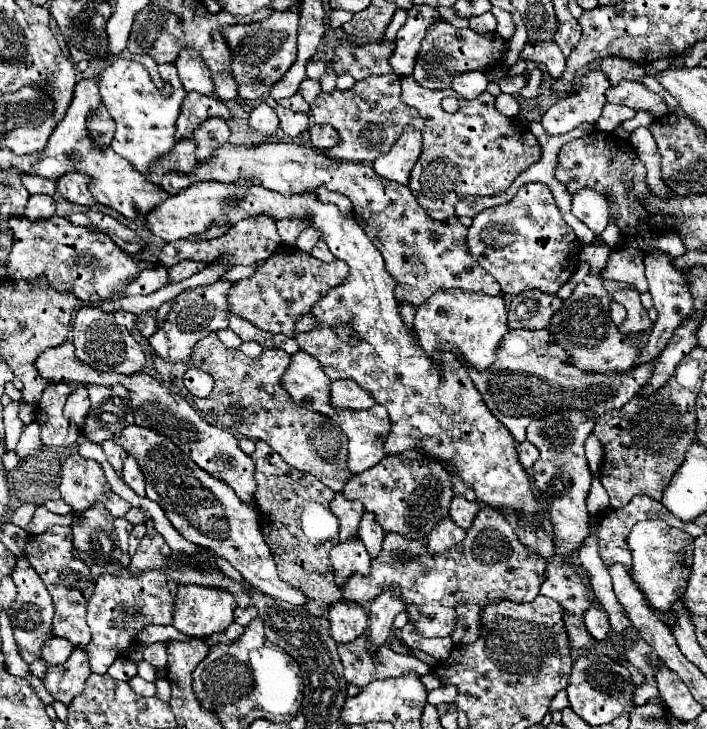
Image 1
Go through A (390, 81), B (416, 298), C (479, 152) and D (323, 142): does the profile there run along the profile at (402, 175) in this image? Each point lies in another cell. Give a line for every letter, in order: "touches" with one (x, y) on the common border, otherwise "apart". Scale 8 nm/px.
A: touches (396, 140)
B: touches (386, 178)
C: touches (418, 157)
D: apart

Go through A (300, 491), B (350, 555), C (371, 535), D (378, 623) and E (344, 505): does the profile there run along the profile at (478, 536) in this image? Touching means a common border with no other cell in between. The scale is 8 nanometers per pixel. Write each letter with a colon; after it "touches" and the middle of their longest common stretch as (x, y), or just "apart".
A: touches (340, 591)
B: touches (358, 573)
C: touches (381, 546)
D: touches (396, 595)
E: apart

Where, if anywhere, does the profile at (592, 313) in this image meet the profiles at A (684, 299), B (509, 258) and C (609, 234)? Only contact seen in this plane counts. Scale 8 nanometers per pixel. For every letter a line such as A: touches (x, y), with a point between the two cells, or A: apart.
A: touches (640, 350)
B: touches (579, 252)
C: touches (605, 242)

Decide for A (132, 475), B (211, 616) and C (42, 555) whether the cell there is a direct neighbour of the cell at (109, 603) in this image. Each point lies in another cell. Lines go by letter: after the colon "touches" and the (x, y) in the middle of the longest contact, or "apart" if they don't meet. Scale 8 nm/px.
A: apart
B: touches (172, 613)
C: touches (86, 609)

